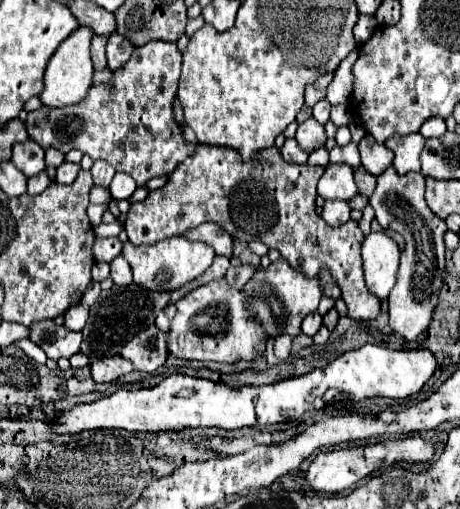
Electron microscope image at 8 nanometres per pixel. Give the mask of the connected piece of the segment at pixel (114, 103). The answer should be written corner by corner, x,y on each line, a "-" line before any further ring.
151,41
143,47
135,47
131,59
113,73
111,85
91,85
87,97
79,101
79,105
67,105
57,109
39,107
27,113
25,119
27,133
43,149
55,147
61,153
67,153
71,149
81,149
91,159
103,159
117,171
131,175
137,181
137,185
145,185
153,177
173,173
179,163
183,163
187,157
191,157
191,153
195,153
195,147
189,147
185,143
183,129
173,117
173,101
177,93
179,75
181,75
181,53
175,43

